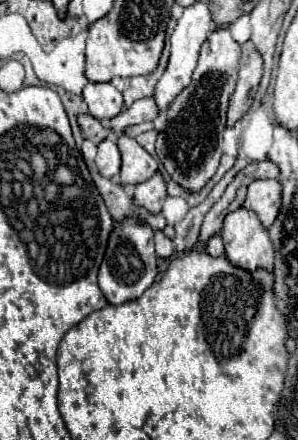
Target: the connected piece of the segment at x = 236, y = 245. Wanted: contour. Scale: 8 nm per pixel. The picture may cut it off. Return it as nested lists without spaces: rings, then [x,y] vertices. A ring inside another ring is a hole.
[[[239,208],[227,214],[221,238],[233,266],[251,270],[251,274],[259,268],[273,272],[273,244],[253,212]]]

